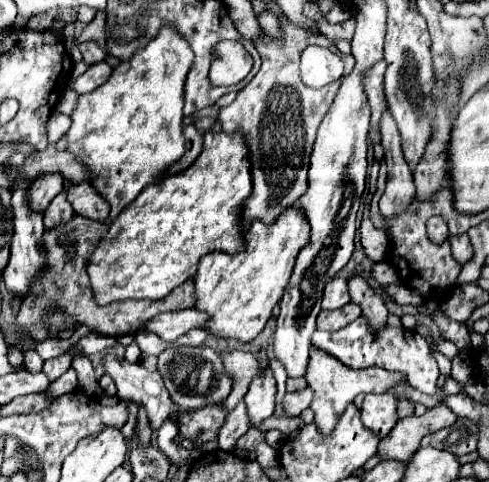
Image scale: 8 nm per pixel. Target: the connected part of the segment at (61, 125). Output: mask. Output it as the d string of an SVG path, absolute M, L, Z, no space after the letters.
M53 111L49 121L47 121L47 137L49 137L49 143L57 143L69 129L71 125L71 117L69 115L63 115L59 111Z

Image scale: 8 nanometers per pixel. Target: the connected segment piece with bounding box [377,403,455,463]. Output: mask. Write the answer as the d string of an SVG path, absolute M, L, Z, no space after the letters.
M437 403L421 417L405 417L399 419L393 431L379 443L377 455L381 459L395 459L395 461L409 461L413 453L419 449L421 439L429 433L435 433L443 427L451 427L455 423L453 411L443 403Z

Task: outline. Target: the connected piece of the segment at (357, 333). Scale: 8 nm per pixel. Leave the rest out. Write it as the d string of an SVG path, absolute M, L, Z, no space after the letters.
M359 317L351 325L339 329L339 331L333 331L333 333L315 331L313 333L313 345L327 351L333 357L337 357L349 369L365 369L365 367L377 365L377 367L383 367L387 371L401 371L407 375L409 385L413 389L419 389L421 393L429 393L429 395L441 395L443 393L443 389L437 387L440 373L433 355L429 353L429 343L417 331L385 327L381 335L373 335L367 321L363 317Z

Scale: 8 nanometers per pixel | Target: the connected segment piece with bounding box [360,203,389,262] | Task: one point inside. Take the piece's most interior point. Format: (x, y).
(375, 242)

